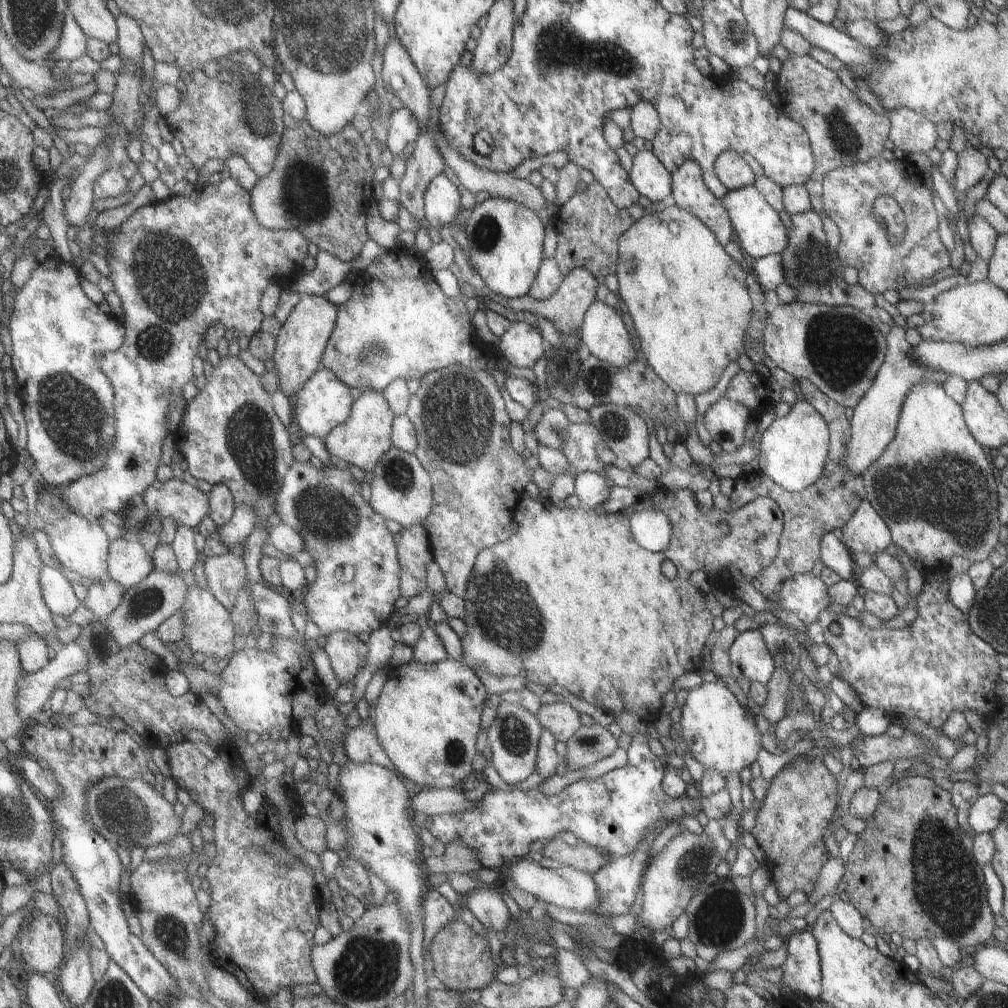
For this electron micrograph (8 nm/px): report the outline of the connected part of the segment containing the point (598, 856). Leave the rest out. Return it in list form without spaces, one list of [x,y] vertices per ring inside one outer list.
[[[557,838],[552,842],[546,842],[540,852],[542,856],[552,858],[561,865],[595,874],[604,864],[610,864],[611,861],[608,854],[598,852],[594,846],[588,846],[580,840],[575,845],[569,845],[562,838]]]

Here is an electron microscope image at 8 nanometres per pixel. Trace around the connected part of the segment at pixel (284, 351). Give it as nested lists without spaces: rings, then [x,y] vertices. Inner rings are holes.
[[[305,295],[302,302],[294,308],[294,312],[286,321],[284,328],[277,332],[279,343],[274,360],[277,362],[277,373],[280,378],[279,389],[294,400],[300,388],[308,384],[324,366],[324,355],[335,333],[341,307],[320,295]]]

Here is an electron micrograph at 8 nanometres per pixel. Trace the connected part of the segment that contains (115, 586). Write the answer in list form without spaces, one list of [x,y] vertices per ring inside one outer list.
[[[108,578],[106,581],[100,581],[89,588],[88,594],[83,602],[106,620],[119,606],[122,606],[128,588],[122,586],[120,582]]]

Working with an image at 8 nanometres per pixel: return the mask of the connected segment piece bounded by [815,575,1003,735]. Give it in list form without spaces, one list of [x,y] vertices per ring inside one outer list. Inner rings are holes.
[[[947,575],[946,580],[925,580],[922,592],[915,600],[918,614],[914,622],[906,628],[870,628],[861,624],[858,618],[850,617],[846,613],[836,614],[829,609],[820,612],[815,620],[824,629],[826,644],[836,652],[840,661],[840,679],[844,680],[853,694],[860,697],[864,706],[880,708],[890,717],[906,715],[920,718],[943,735],[943,725],[953,711],[972,710],[983,719],[993,714],[989,702],[996,698],[994,688],[1001,680],[999,673],[1003,669],[998,662],[998,652],[970,630],[967,615],[950,602],[950,579],[951,575]],[[833,623],[840,626],[840,634],[831,632],[830,626]]]

